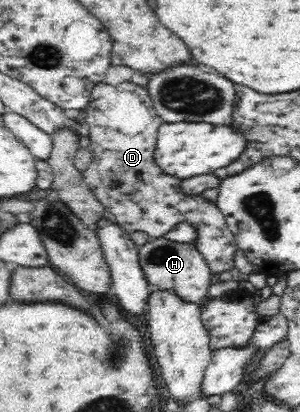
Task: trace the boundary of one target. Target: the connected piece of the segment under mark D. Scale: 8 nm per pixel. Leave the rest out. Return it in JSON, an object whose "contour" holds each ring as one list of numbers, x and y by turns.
{"contour":[[104,82,98,83,92,89,90,102,83,111,86,112,86,122,90,126,89,148,93,154,91,165,83,172,83,177,92,194,104,205,104,210,107,210,110,218,119,223,124,230,146,232,150,239,162,237,181,222,188,223,196,229,196,240,193,244,206,259,212,276,231,272,235,268,234,257,239,248,223,212,215,202,202,197,201,194,185,194,181,187,183,179,166,174,156,164,154,158,156,134,164,122,153,107,147,87,131,82,123,82,116,86]]}

